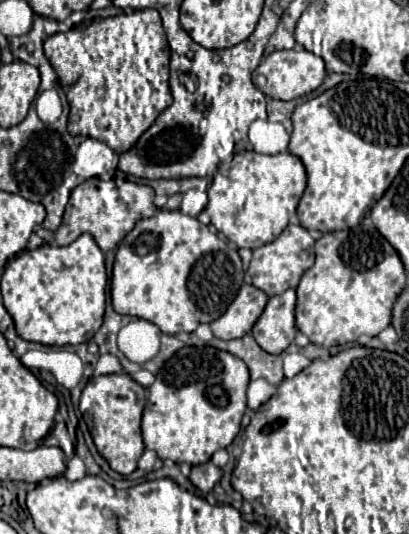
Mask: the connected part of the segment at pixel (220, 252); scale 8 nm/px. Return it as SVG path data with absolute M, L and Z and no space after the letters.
M206 208L196 218L186 216L180 210L158 210L156 216L140 220L134 230L118 244L114 272L110 280L112 306L118 314L144 318L156 324L164 334L178 334L194 332L198 324L210 324L226 312L244 282L244 268L238 256L240 248L212 226Z

